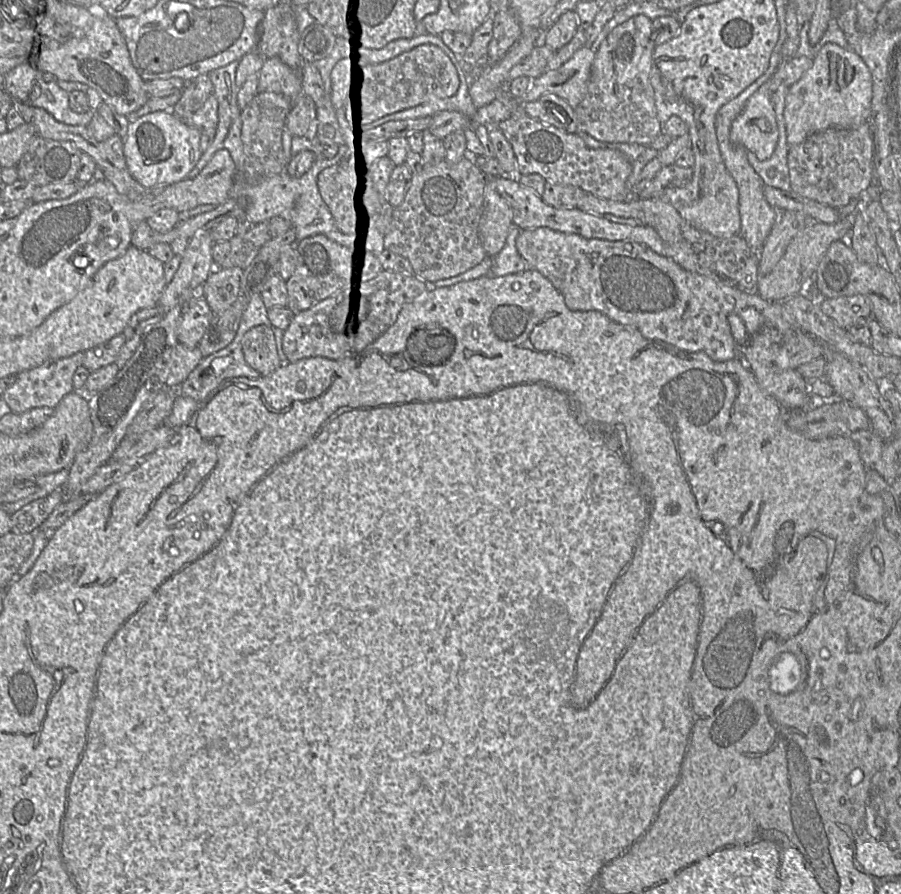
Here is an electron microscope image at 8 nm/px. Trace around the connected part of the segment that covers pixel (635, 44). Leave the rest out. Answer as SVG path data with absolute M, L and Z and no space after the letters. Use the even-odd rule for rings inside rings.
M637 15L615 27L595 51L587 92L575 108L578 131L585 132L601 142L628 143L649 146L662 131L655 107L654 89L650 82L652 54L655 45L651 39L652 21Z

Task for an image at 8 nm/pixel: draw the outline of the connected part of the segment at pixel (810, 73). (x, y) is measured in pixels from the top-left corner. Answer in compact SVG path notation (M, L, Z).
M827 43L815 56L812 66L788 89L784 117L789 147L828 128L855 129L868 122L870 126L872 97L872 76L863 59L850 49Z

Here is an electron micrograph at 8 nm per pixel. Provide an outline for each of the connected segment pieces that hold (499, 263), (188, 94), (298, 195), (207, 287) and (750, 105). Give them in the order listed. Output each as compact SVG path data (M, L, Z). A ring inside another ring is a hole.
M512 223L505 246L497 255L493 256L489 275L500 277L524 272L531 268L519 254L516 246L516 239L521 231L517 225Z
M202 74L188 81L175 104L173 113L180 119L186 119L200 109L209 96L213 95L214 87L208 75Z
M347 143L345 145L339 146L338 152L333 158L321 159L321 160L315 159L312 166L300 177L292 177L287 173L286 169L283 169L280 173L267 177L262 181L260 181L255 186L247 188L246 191L243 193L243 198L236 199L236 200L241 200L243 206L245 207L246 220L251 225L255 225L263 221L266 221L270 218L280 216L291 222L291 227L295 230L295 234L296 234L295 242L298 242L310 236L321 234L326 236L331 241L336 242L342 247L355 246L359 250L361 255L376 254L381 256L386 250L386 241L385 238L382 236L382 227L384 226L384 222L387 221L387 217L391 216L392 206L386 203L383 209L379 213L377 213L374 217L372 217L361 229L353 233L344 234L336 228L333 217L327 205L322 200L318 190L318 186L317 186L318 174L325 168L330 167L332 165L336 165L340 160L340 158L350 149L350 146L352 144L353 143ZM368 237L373 237L374 241L372 245L369 245L367 243Z
M214 268L204 286L204 299L214 314L227 310L237 299L244 269Z
M769 80L747 100L742 112L732 122L730 140L756 155L758 160L769 159L779 137Z

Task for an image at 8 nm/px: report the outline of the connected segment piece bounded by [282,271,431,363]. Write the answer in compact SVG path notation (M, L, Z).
M384 271L375 280L361 277L350 279L333 295L293 316L283 331L283 352L290 363L317 356L338 359L358 352L372 344L395 323L406 303L420 297L430 287L415 275L392 271Z

